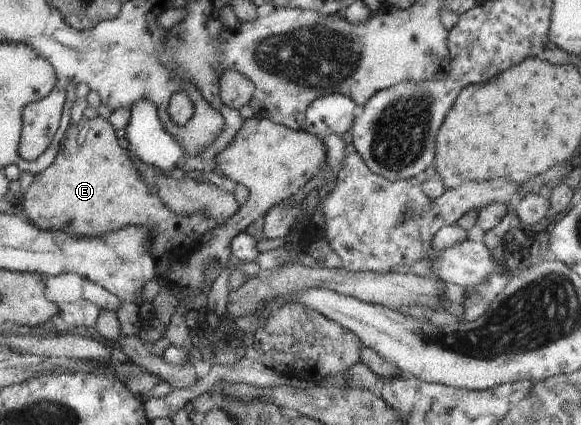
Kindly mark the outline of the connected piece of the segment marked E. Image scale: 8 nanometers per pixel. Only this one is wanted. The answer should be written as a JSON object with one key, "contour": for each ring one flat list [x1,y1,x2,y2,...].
{"contour":[[102,116,94,119,84,117,77,124,71,123,54,162,41,174,34,175,31,186,23,195,25,214,29,216,30,223,38,229,63,231,69,235,87,238,103,236,129,226,147,228,151,236,151,256,155,258,157,271,166,279,168,269,177,262,183,262,195,250,201,236,209,231,213,224,203,214,191,216,173,214,167,206,163,206,158,195,151,192,151,188,139,176,139,172,133,168,133,161,117,140,115,129]]}

